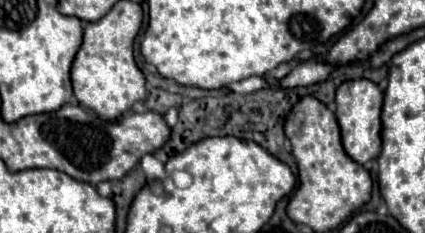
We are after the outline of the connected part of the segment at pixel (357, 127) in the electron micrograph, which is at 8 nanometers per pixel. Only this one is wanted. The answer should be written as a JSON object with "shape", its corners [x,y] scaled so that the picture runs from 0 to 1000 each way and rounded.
{"shape":[[[814,348],[791,382],[791,511],[805,554],[805,622],[814,657],[847,708],[885,682],[899,639],[899,519],[901,391],[894,373],[866,348]]]}

